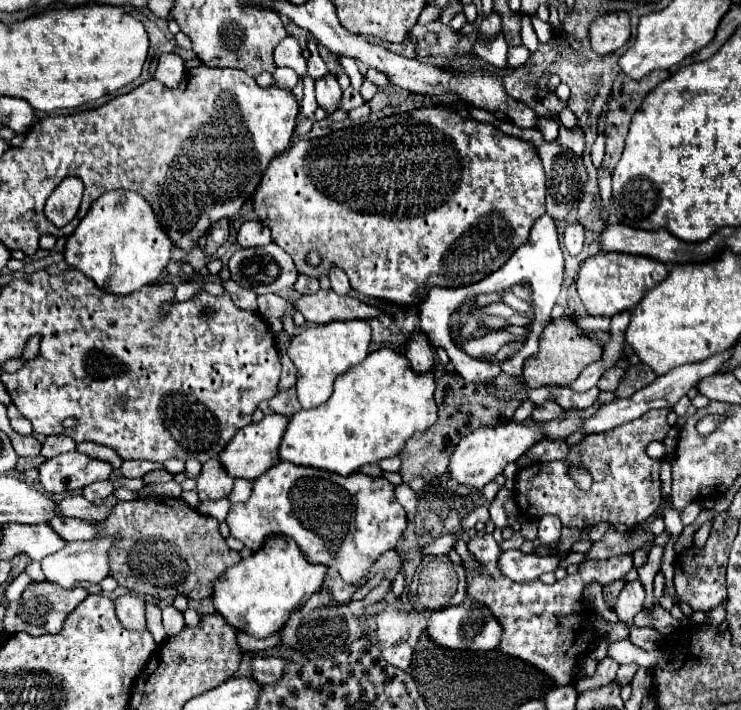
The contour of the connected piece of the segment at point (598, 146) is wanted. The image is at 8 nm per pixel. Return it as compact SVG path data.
M603 132L599 133L591 150L591 159L594 166L596 166L597 168L601 166L602 160L604 158L605 141L606 141L606 135Z

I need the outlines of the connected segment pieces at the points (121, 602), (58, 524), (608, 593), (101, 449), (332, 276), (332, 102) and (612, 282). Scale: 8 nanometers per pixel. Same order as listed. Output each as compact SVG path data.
M125 594L115 598L115 612L125 628L145 628L145 600L141 596Z
M51 518L49 526L67 542L75 540L91 540L99 534L99 524L93 520L83 520L83 518Z
M624 580L615 581L612 584L609 584L603 587L603 599L607 606L610 606L612 603L615 603L619 597L621 590L625 585Z
M81 442L77 444L77 452L81 454L87 454L91 458L97 458L97 460L105 460L109 462L113 468L119 468L121 466L121 458L117 452L113 452L113 448L107 448L107 446L101 446L101 444L95 444L95 442Z
M333 266L329 270L329 280L331 280L331 290L337 292L337 294L347 294L351 290L347 274L341 268L337 268L337 266Z
M327 74L315 80L315 94L317 94L317 102L321 108L325 108L325 112L335 112L339 108L339 100L341 100L341 88L337 84L335 74Z
M599 252L585 260L577 274L577 292L591 316L615 316L625 310L633 310L643 296L653 290L667 276L667 266L647 256L621 254L621 252Z

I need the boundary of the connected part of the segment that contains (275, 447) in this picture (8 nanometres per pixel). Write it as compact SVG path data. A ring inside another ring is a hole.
M267 414L261 422L257 424L249 424L247 428L239 430L235 434L235 440L231 440L231 444L227 444L227 448L221 452L221 462L225 466L225 470L233 476L233 478L247 478L247 480L255 480L257 476L265 474L269 468L273 468L275 464L279 464L279 446L283 440L283 434L287 430L289 418L281 416L281 414Z

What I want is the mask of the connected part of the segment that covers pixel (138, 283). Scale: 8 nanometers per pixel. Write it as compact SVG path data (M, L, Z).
M113 190L91 204L87 216L69 236L65 260L69 266L95 280L95 284L99 284L99 288L105 292L131 294L159 278L171 258L173 248L173 240L167 232L163 232L157 214L153 212L151 204L143 200L143 196L127 190Z

